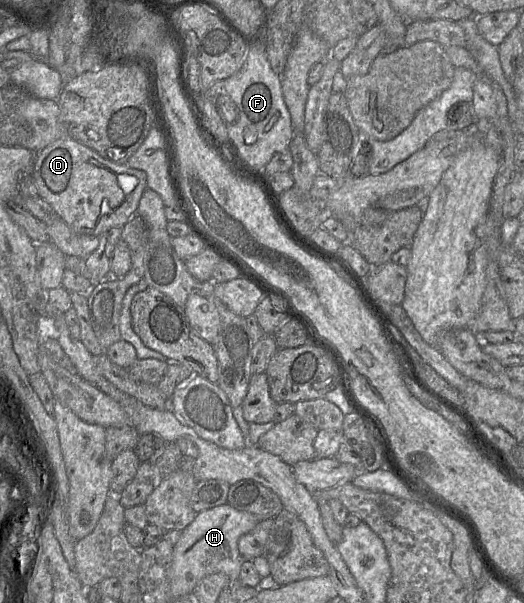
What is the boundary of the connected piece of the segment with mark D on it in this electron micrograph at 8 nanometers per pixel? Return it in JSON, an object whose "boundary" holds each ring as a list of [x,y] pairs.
{"boundary":[[[62,137],[35,153],[31,176],[37,187],[38,196],[46,201],[78,236],[99,237],[112,228],[122,228],[137,215],[139,201],[147,188],[147,175],[144,171],[105,159],[93,149],[69,137]]]}

